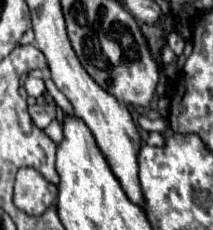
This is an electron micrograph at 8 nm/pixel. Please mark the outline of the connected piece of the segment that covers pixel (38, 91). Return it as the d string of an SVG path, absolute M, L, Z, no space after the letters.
M38 79L38 81L24 81L24 89L28 95L32 97L42 97L46 95L46 87L44 87L44 81Z

